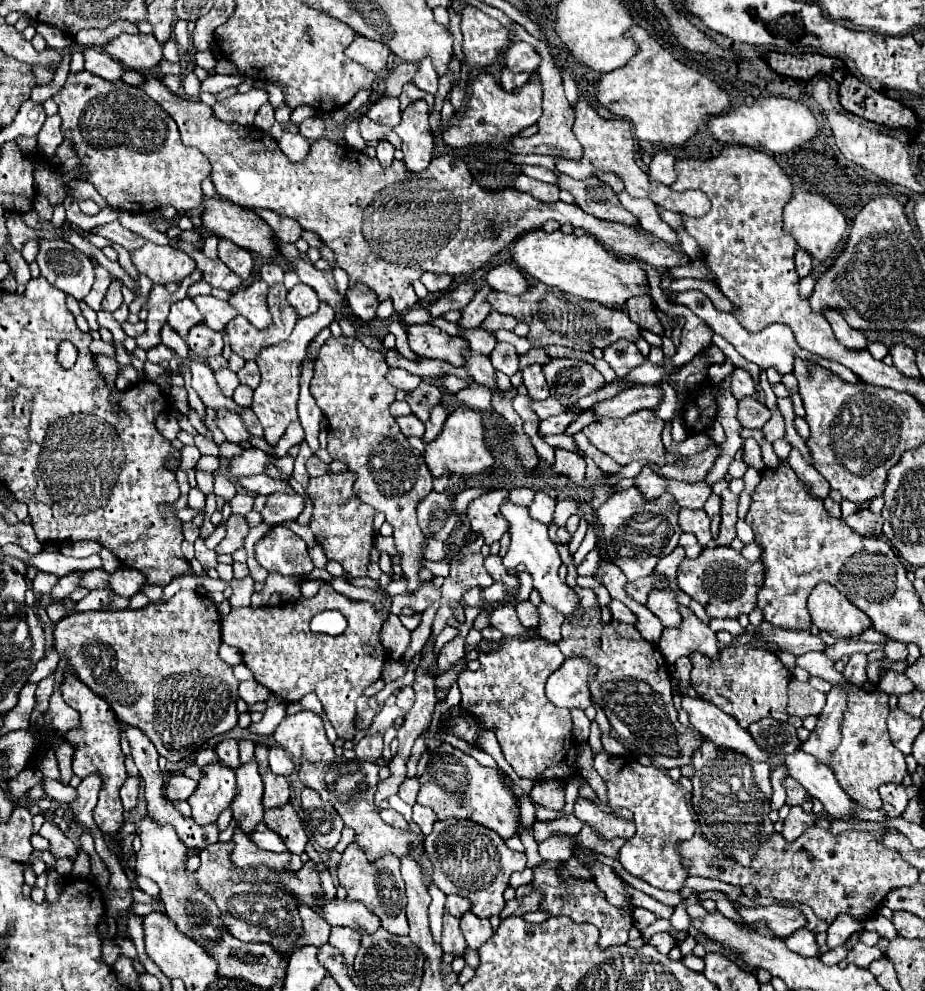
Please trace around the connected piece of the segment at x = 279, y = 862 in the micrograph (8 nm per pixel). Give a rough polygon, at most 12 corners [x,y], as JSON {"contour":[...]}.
{"contour":[[240,829],[232,835],[232,861],[240,867],[286,871],[288,853],[258,849]]}

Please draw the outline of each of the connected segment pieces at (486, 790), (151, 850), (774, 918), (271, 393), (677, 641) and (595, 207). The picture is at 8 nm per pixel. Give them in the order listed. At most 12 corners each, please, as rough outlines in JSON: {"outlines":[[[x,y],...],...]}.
{"outlines":[[[442,745],[418,803],[440,821],[518,833],[518,801],[498,771]],[[150,815],[134,871],[160,887],[164,911],[204,945],[224,929],[212,899],[184,869],[186,845]],[[726,897],[744,923],[764,921],[778,937],[806,925],[798,909],[786,905],[744,907]],[[320,303],[292,335],[258,353],[252,411],[274,445],[298,421],[310,341],[334,321]],[[688,607],[684,625],[664,629],[658,649],[668,663],[694,651],[718,659],[716,633]],[[558,173],[556,185],[598,219],[624,225],[638,219],[598,177],[576,181]]]}

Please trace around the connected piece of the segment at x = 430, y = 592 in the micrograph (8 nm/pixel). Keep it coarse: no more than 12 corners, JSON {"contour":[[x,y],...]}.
{"contour":[[424,581],[414,593],[395,596],[390,611],[424,611],[440,599],[442,589]]}

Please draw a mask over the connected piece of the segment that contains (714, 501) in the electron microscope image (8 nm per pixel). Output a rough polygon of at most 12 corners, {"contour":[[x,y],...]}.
{"contour":[[710,495],[704,511],[712,519],[712,539],[718,537],[721,523],[721,498]]}

